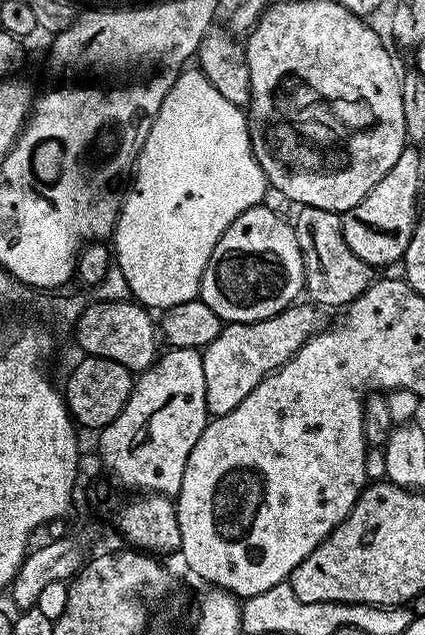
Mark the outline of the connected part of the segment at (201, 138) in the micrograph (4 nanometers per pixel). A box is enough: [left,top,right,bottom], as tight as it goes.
[114,68,269,312]

